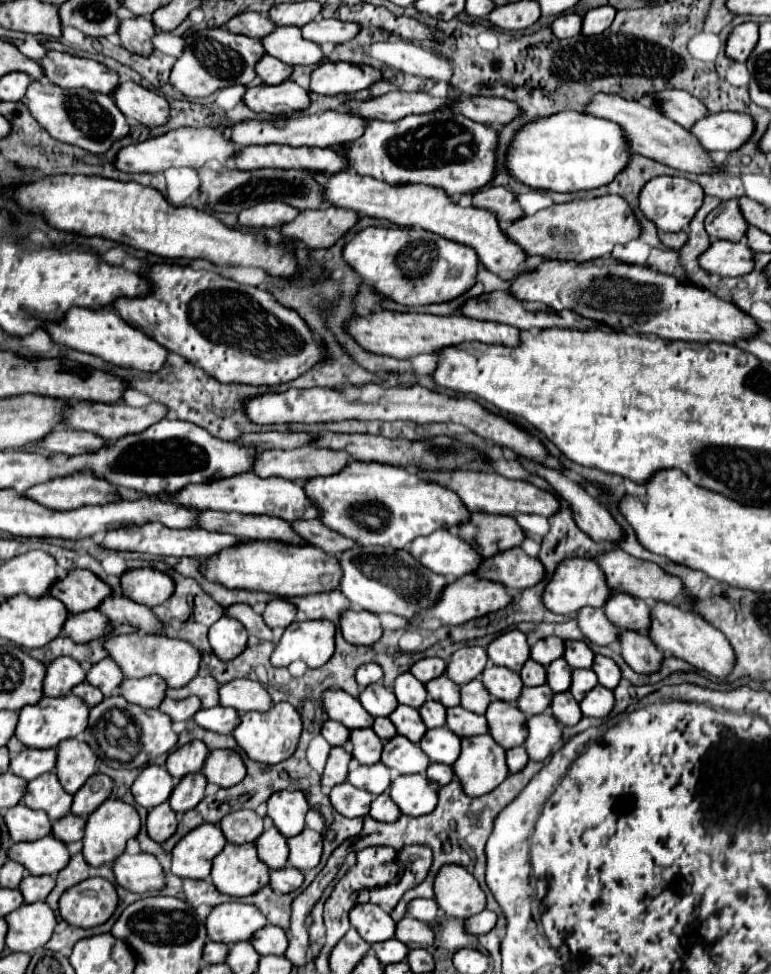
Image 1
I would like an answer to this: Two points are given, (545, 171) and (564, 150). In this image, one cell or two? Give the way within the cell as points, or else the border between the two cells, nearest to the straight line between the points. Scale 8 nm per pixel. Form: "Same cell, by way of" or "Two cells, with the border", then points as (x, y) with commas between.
Same cell, by way of (550, 157)

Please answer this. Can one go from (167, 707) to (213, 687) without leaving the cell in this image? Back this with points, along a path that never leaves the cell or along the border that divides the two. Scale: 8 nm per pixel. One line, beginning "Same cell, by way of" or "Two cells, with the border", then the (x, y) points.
Two cells, with the border (166, 697), (172, 698), (173, 700), (184, 700), (189, 696), (195, 695), (196, 697), (200, 698), (200, 701), (202, 702), (202, 708)

